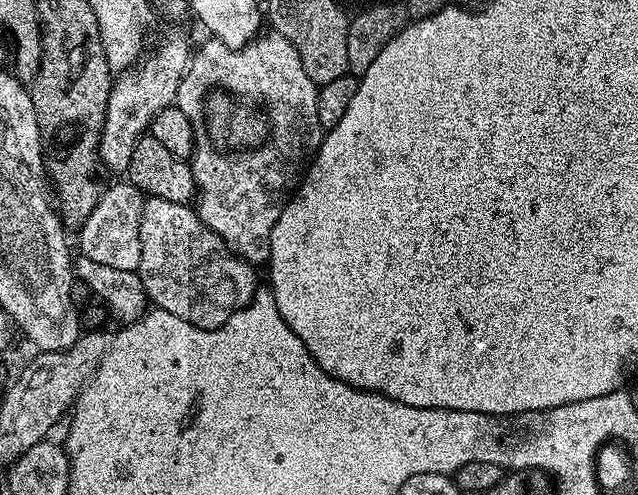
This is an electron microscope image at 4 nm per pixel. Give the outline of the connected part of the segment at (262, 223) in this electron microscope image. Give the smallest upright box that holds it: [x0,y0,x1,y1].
[174,31,326,267]

